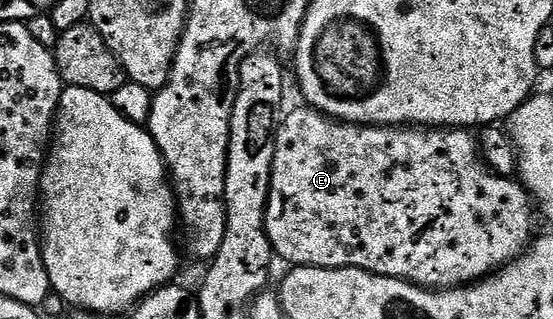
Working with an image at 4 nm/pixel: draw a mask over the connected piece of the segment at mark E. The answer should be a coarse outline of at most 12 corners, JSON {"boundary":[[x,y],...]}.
{"boundary":[[279,122],[288,266],[453,289],[533,240],[474,132]]}

